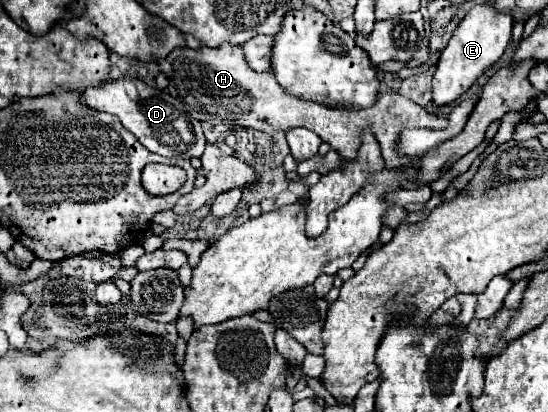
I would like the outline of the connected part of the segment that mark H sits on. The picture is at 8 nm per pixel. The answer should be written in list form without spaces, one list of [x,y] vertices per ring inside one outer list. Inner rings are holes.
[[[230,43],[210,49],[174,49],[166,59],[158,61],[160,71],[168,77],[168,91],[174,99],[178,99],[188,113],[200,123],[210,125],[228,125],[228,127],[252,127],[256,131],[274,133],[286,131],[294,127],[306,127],[320,135],[342,159],[354,161],[358,157],[358,149],[362,143],[362,131],[368,129],[376,137],[382,149],[382,157],[386,161],[386,169],[410,167],[412,159],[398,153],[398,139],[402,129],[424,127],[424,129],[444,129],[448,121],[440,115],[428,113],[420,105],[398,93],[384,93],[378,97],[376,105],[368,109],[334,109],[328,105],[318,105],[310,101],[302,101],[298,97],[290,97],[276,81],[272,71],[256,73],[248,67],[242,47],[234,47]]]

